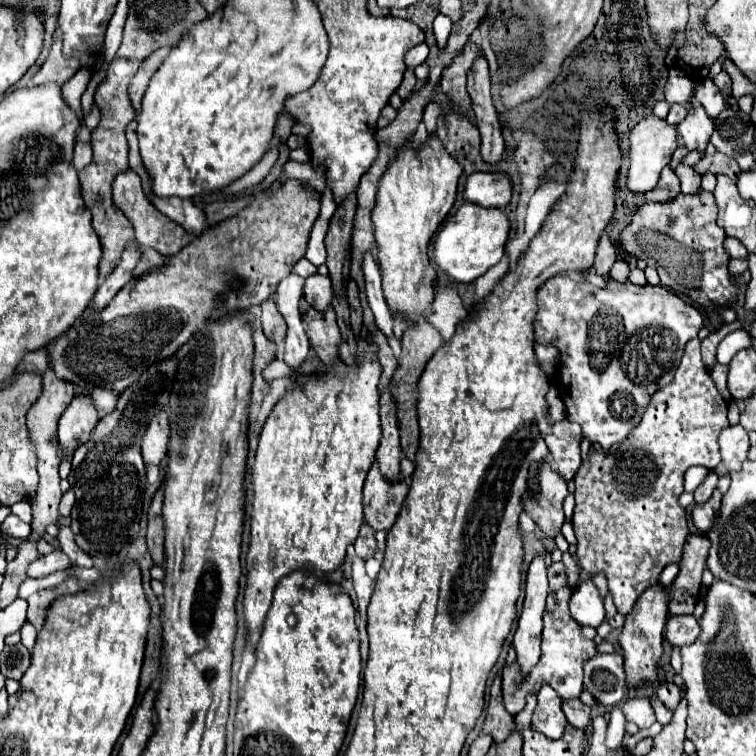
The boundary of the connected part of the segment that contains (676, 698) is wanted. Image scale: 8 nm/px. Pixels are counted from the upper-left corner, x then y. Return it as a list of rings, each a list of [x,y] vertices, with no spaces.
[[[663,682],[657,688],[657,696],[663,700],[663,704],[673,712],[677,708],[677,704],[681,702],[681,690],[673,684],[673,682]]]

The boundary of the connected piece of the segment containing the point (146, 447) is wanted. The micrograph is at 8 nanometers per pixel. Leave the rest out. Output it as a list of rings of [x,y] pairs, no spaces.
[[[159,412],[149,424],[147,434],[143,438],[143,460],[145,464],[163,464],[167,456],[167,444],[169,444],[169,418],[165,412]]]

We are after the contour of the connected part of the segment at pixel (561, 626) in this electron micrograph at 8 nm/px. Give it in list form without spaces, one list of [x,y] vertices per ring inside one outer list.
[[[553,562],[549,566],[549,598],[547,598],[547,608],[545,608],[545,626],[543,626],[543,650],[541,658],[535,664],[535,668],[529,674],[521,672],[521,666],[513,662],[509,668],[503,670],[503,698],[505,698],[505,708],[509,714],[517,714],[525,708],[525,698],[527,694],[539,694],[543,684],[549,684],[561,698],[561,702],[571,702],[581,696],[581,686],[583,686],[583,666],[587,660],[599,654],[595,640],[589,640],[581,634],[581,624],[571,618],[569,614],[569,600],[571,600],[573,588],[567,582],[565,574],[565,564],[563,562]]]

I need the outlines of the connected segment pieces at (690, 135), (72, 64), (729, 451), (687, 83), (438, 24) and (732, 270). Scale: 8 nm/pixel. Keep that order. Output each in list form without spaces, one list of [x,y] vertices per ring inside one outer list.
[[[693,102],[687,118],[677,126],[677,132],[689,150],[705,150],[713,134],[713,120],[705,116],[701,104]]]
[[[57,38],[57,42],[51,46],[51,52],[47,56],[47,60],[43,62],[41,70],[33,76],[33,84],[45,84],[45,82],[59,82],[59,84],[65,84],[71,76],[77,74],[81,62],[79,58],[73,60],[73,58],[67,58],[63,54],[63,48],[61,48],[61,38]]]
[[[741,424],[727,426],[719,436],[721,448],[721,462],[717,464],[717,476],[729,476],[731,472],[741,470],[741,464],[747,460],[749,452],[749,438]]]
[[[679,68],[669,70],[669,80],[665,86],[665,98],[667,102],[679,102],[685,108],[689,108],[689,96],[693,90],[693,80]]]
[[[439,13],[433,22],[433,32],[438,46],[442,49],[447,43],[447,39],[450,35],[453,26],[452,20],[441,13]]]
[[[733,258],[731,264],[729,264],[729,274],[731,274],[731,278],[735,280],[735,278],[737,278],[739,274],[743,274],[747,268],[749,268],[749,260],[747,260],[747,258]]]

